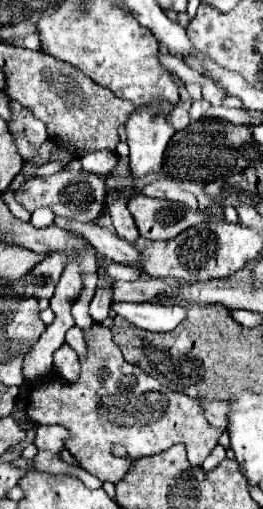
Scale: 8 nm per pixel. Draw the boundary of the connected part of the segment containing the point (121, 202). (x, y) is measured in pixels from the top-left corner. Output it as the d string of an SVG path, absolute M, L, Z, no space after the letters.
M116 196L116 198L112 198L112 202L110 202L110 206L108 206L108 212L110 212L110 216L112 216L116 234L118 234L122 240L128 240L130 244L134 244L140 234L138 234L138 230L136 230L134 218L130 216L130 212L128 212L128 208L126 208L126 200L128 200L128 196Z

